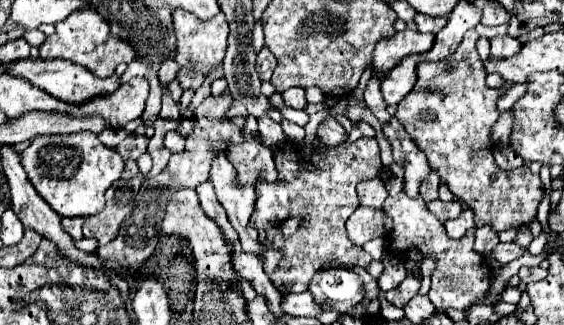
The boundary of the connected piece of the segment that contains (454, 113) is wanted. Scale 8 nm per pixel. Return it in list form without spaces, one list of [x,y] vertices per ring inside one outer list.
[[[472,28],[466,32],[458,50],[446,60],[420,62],[416,68],[416,86],[396,106],[396,118],[428,156],[430,168],[440,174],[440,180],[448,184],[456,200],[474,210],[476,226],[480,228],[488,224],[494,232],[502,232],[534,222],[542,200],[542,182],[538,174],[530,172],[530,168],[506,172],[494,162],[490,128],[498,120],[496,102],[512,84],[504,84],[498,90],[486,86],[486,74],[476,52],[476,42],[478,34]]]

